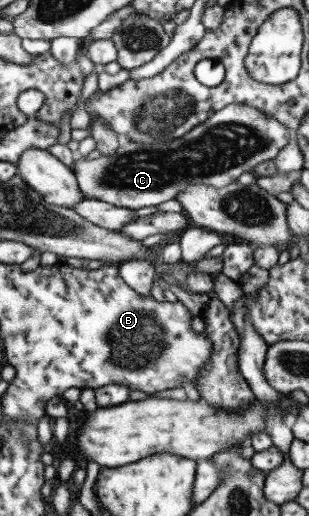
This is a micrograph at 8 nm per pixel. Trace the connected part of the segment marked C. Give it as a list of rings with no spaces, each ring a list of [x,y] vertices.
[[[230,104],[186,135],[169,142],[138,143],[117,136],[119,146],[113,153],[92,160],[78,160],[73,172],[85,198],[136,210],[176,199],[187,185],[226,187],[259,163],[273,160],[292,137],[285,125],[260,109]]]

